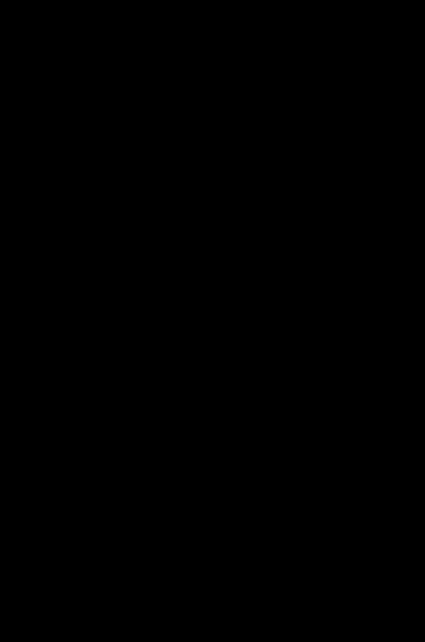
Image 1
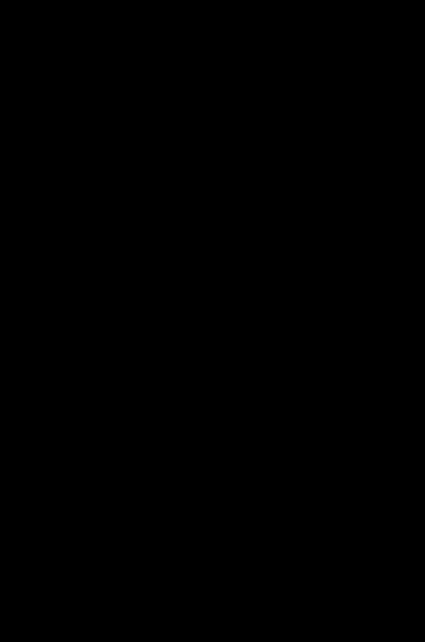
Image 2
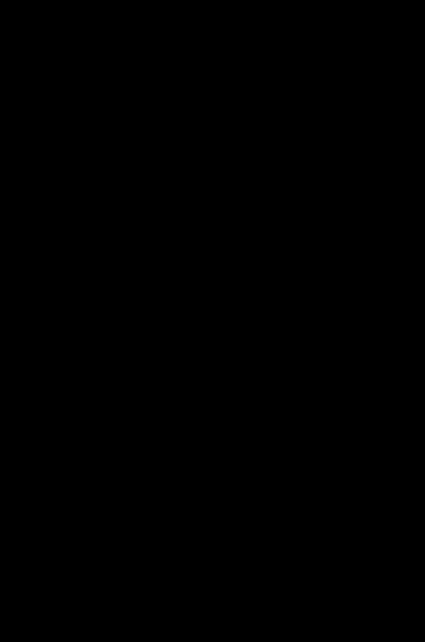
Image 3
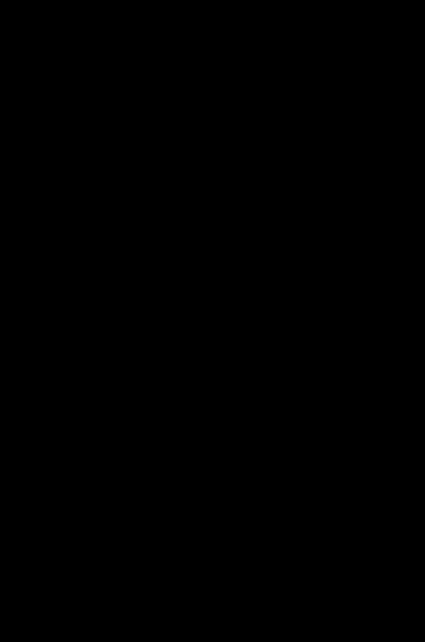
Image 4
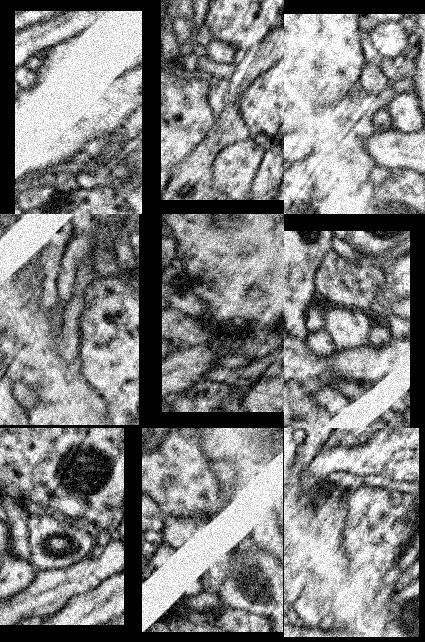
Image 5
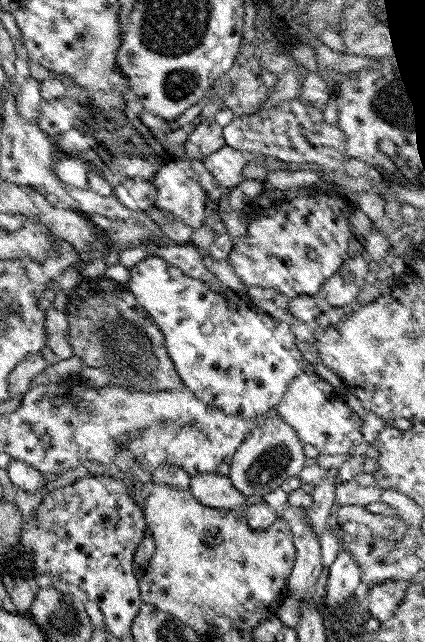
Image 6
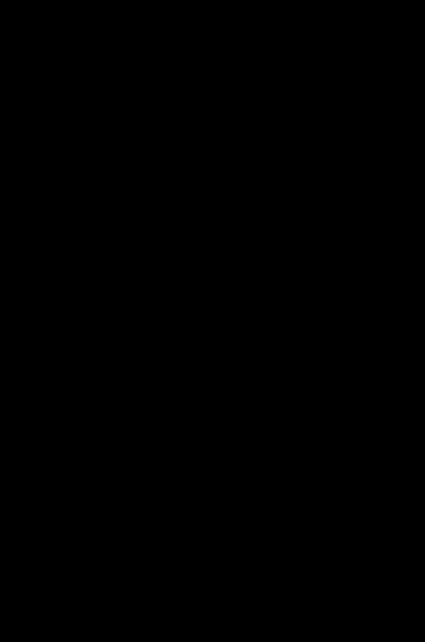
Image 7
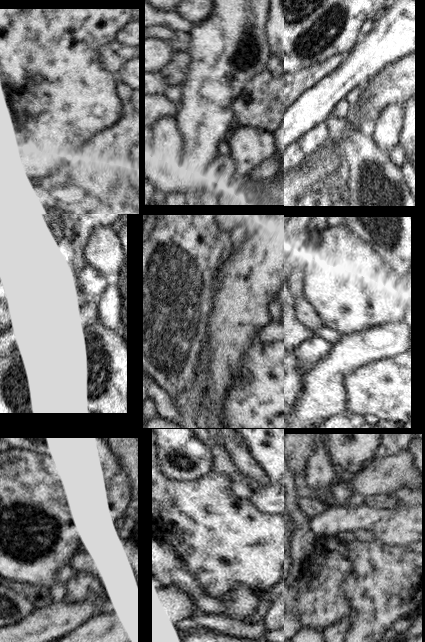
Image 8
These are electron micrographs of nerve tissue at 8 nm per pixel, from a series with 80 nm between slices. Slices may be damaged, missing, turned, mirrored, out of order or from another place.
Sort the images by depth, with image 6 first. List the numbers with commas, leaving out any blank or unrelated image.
6, 5, 8

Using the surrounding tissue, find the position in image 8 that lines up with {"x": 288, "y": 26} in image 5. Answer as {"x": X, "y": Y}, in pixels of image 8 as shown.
{"x": 34, "y": 73}

